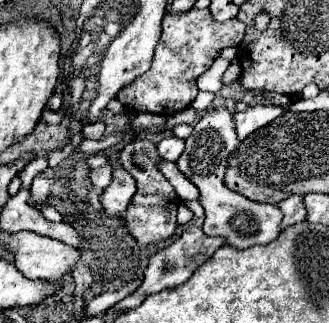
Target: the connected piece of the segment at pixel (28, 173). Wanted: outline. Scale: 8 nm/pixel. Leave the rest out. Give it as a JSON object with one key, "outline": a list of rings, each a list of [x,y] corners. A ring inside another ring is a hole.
{"outline":[[[39,157],[30,161],[18,174],[21,180],[21,188],[30,190],[34,177],[47,167],[48,161],[44,157]]]}

